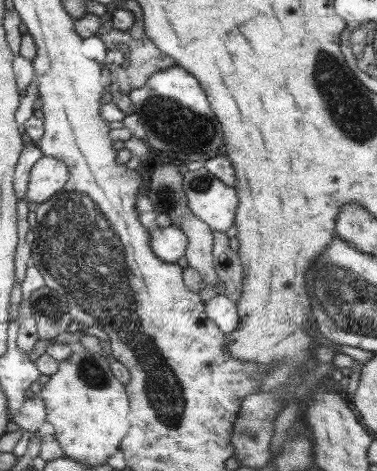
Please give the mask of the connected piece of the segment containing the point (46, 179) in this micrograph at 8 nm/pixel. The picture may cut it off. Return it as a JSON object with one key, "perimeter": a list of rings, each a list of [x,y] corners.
{"perimeter":[[[42,155],[30,169],[25,199],[40,205],[58,192],[68,180],[69,170],[65,163]]]}

